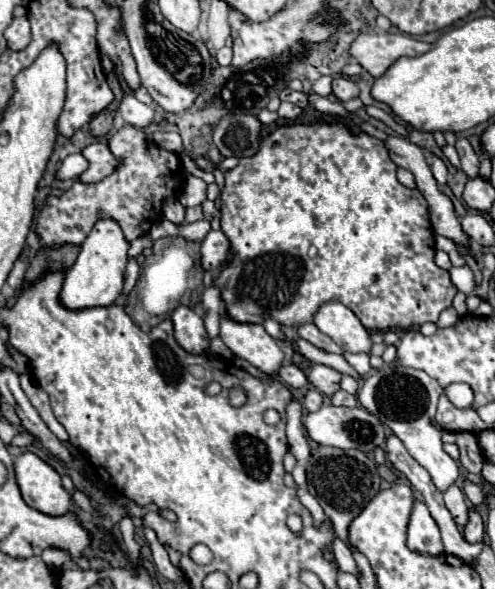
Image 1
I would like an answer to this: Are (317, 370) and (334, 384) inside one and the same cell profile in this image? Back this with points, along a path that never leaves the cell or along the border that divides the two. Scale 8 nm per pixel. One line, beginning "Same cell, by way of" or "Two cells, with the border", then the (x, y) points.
Same cell, by way of (332, 387)

